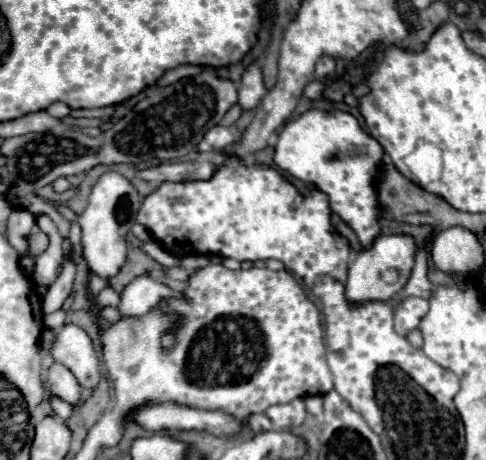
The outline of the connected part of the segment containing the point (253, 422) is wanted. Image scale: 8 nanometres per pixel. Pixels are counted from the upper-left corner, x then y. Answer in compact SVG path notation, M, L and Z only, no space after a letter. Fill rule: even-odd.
M258 413L258 415L250 415L250 417L248 417L248 427L250 427L254 433L270 431L270 429L272 429L272 421L270 421L264 413Z

